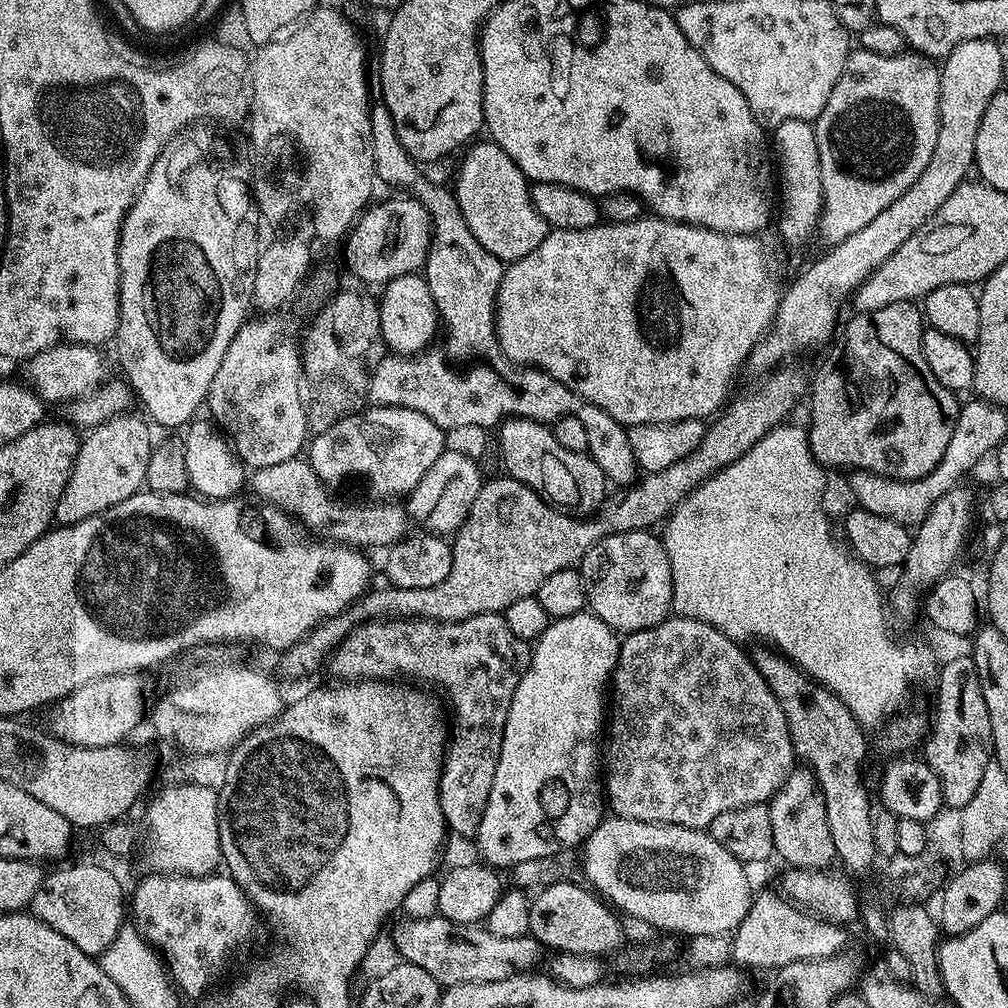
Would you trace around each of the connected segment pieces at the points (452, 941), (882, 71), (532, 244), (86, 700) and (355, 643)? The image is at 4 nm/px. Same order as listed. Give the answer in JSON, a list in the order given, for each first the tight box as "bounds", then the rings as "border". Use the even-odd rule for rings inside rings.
[{"bounds":[392,914,546,986],"border":[[[439,914],[427,916],[421,920],[404,918],[401,921],[401,924],[396,924],[392,928],[392,940],[396,943],[397,950],[400,951],[399,959],[414,966],[422,966],[422,970],[426,970],[426,974],[430,974],[430,978],[437,980],[441,986],[469,984],[470,982],[502,982],[513,974],[524,974],[535,969],[532,967],[540,959],[543,961],[546,956],[544,945],[530,934],[522,938],[497,938],[495,934],[490,934],[486,926],[455,924]]]},{"bounds":[814,47,940,246],"border":[[[861,47],[849,51],[842,78],[838,78],[838,86],[830,90],[830,98],[826,98],[822,114],[814,121],[824,191],[818,236],[825,240],[825,245],[831,246],[850,238],[850,234],[878,218],[890,202],[902,198],[902,194],[918,182],[918,174],[926,170],[926,162],[930,162],[934,154],[940,125],[940,70],[932,62],[925,63],[928,65],[923,68],[919,59],[904,59],[874,54]]]},{"bounds":[454,142,550,262],"border":[[[495,142],[487,143],[473,143],[463,153],[460,173],[454,183],[458,210],[462,210],[466,226],[470,226],[470,234],[474,234],[474,238],[478,238],[490,254],[505,262],[526,258],[526,254],[535,250],[538,242],[548,236],[550,229],[534,206],[528,177],[522,174],[506,150],[499,148]]]},{"bounds":[50,672,146,748],"border":[[[135,672],[126,674],[114,674],[110,678],[98,678],[78,690],[74,690],[66,698],[56,701],[51,705],[52,725],[50,731],[52,735],[60,740],[65,740],[67,744],[82,746],[83,748],[101,748],[111,744],[120,744],[136,727],[140,724],[140,719],[145,719],[146,704],[144,708],[144,688],[140,685],[141,677]]]},{"bounds":[326,612,532,838],"border":[[[487,612],[486,614],[474,614],[474,618],[466,618],[465,620],[459,620],[458,622],[442,622],[441,620],[401,620],[399,618],[395,620],[365,620],[362,624],[357,624],[353,627],[352,631],[349,632],[348,636],[332,651],[331,656],[328,657],[326,661],[326,672],[328,668],[328,672],[340,682],[355,682],[358,680],[387,680],[389,682],[408,682],[404,680],[421,680],[424,684],[437,684],[440,688],[448,688],[448,696],[452,699],[452,712],[450,708],[450,716],[452,716],[456,721],[451,721],[450,724],[450,743],[446,749],[446,755],[444,757],[444,768],[440,771],[440,805],[442,806],[442,814],[444,815],[444,823],[447,825],[449,829],[452,828],[457,832],[460,836],[468,836],[468,838],[475,837],[476,831],[478,830],[478,826],[480,825],[480,819],[482,818],[482,814],[486,810],[486,802],[490,798],[490,786],[494,786],[494,770],[498,770],[498,754],[502,754],[502,734],[506,730],[506,718],[508,717],[508,711],[510,710],[510,706],[512,705],[512,699],[514,698],[514,690],[518,690],[518,682],[522,682],[522,678],[524,677],[524,672],[528,668],[528,663],[532,660],[532,648],[530,647],[529,641],[523,640],[522,638],[518,638],[518,634],[513,634],[510,630],[510,626],[506,626],[506,622],[504,621],[503,615],[498,612]]]}]

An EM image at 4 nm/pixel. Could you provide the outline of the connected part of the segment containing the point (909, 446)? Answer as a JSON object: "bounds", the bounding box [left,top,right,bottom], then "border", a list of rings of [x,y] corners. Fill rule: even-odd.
{"bounds":[806,302,962,480],"border":[[[894,302],[890,306],[882,306],[882,310],[873,312],[856,312],[848,320],[848,325],[839,333],[838,339],[827,349],[828,357],[824,360],[824,365],[816,372],[816,380],[810,384],[810,400],[812,396],[812,421],[806,424],[808,430],[808,441],[810,450],[814,458],[825,469],[848,468],[847,470],[859,470],[862,472],[873,472],[879,476],[889,476],[895,480],[917,480],[934,470],[938,462],[942,462],[942,454],[946,454],[946,446],[950,446],[950,438],[954,434],[954,424],[960,413],[962,404],[957,393],[952,392],[934,374],[930,374],[930,366],[926,366],[926,358],[922,354],[922,338],[926,321],[921,309],[912,302]]]}

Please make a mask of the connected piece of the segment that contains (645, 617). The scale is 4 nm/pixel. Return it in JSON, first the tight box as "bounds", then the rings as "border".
{"bounds":[578,531,672,634],"border":[[[651,531],[623,532],[602,538],[578,567],[592,615],[602,618],[617,634],[658,626],[672,612],[672,567],[668,548]]]}

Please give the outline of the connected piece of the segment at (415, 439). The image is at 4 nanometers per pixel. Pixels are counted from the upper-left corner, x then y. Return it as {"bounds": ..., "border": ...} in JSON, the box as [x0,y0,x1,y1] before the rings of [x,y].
{"bounds":[306,406,446,502],"border":[[[394,406],[365,407],[324,432],[315,433],[306,445],[306,459],[325,486],[357,476],[368,483],[373,501],[392,502],[407,497],[422,482],[426,470],[438,462],[446,450],[445,429],[438,427],[426,414]]]}

